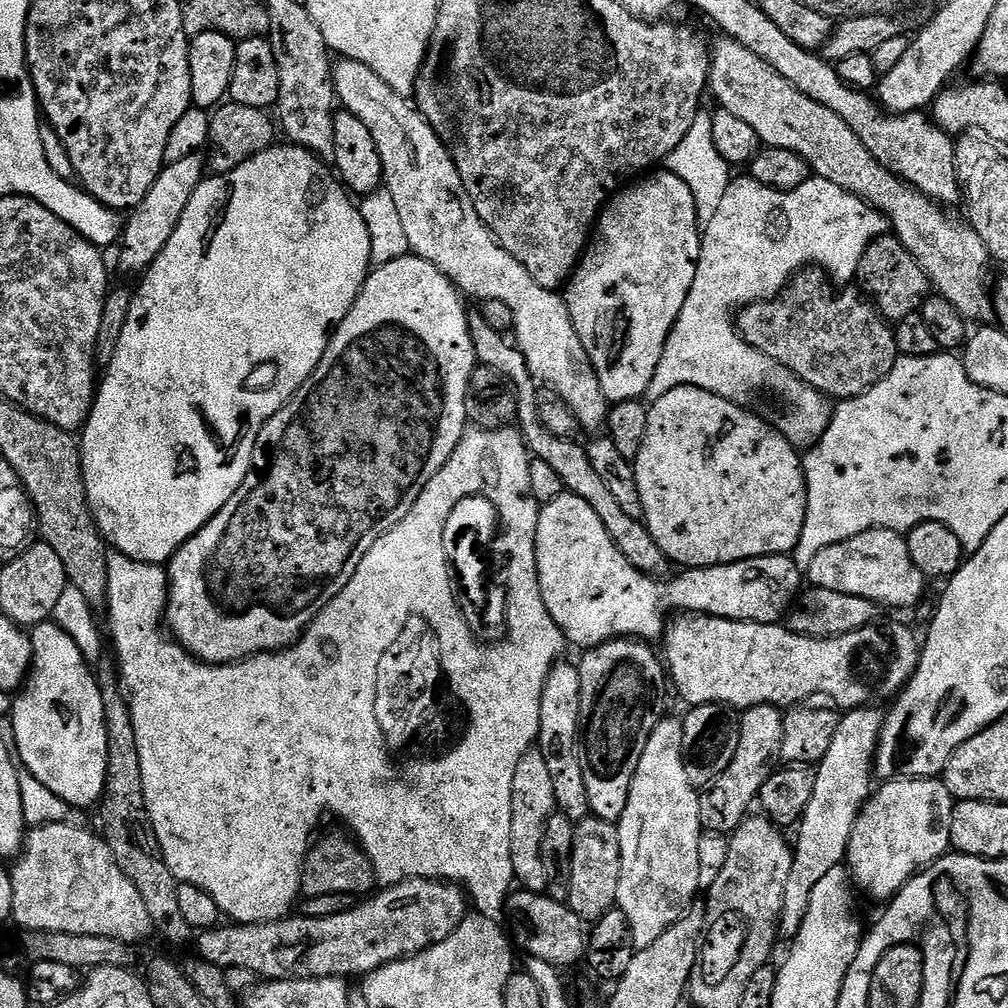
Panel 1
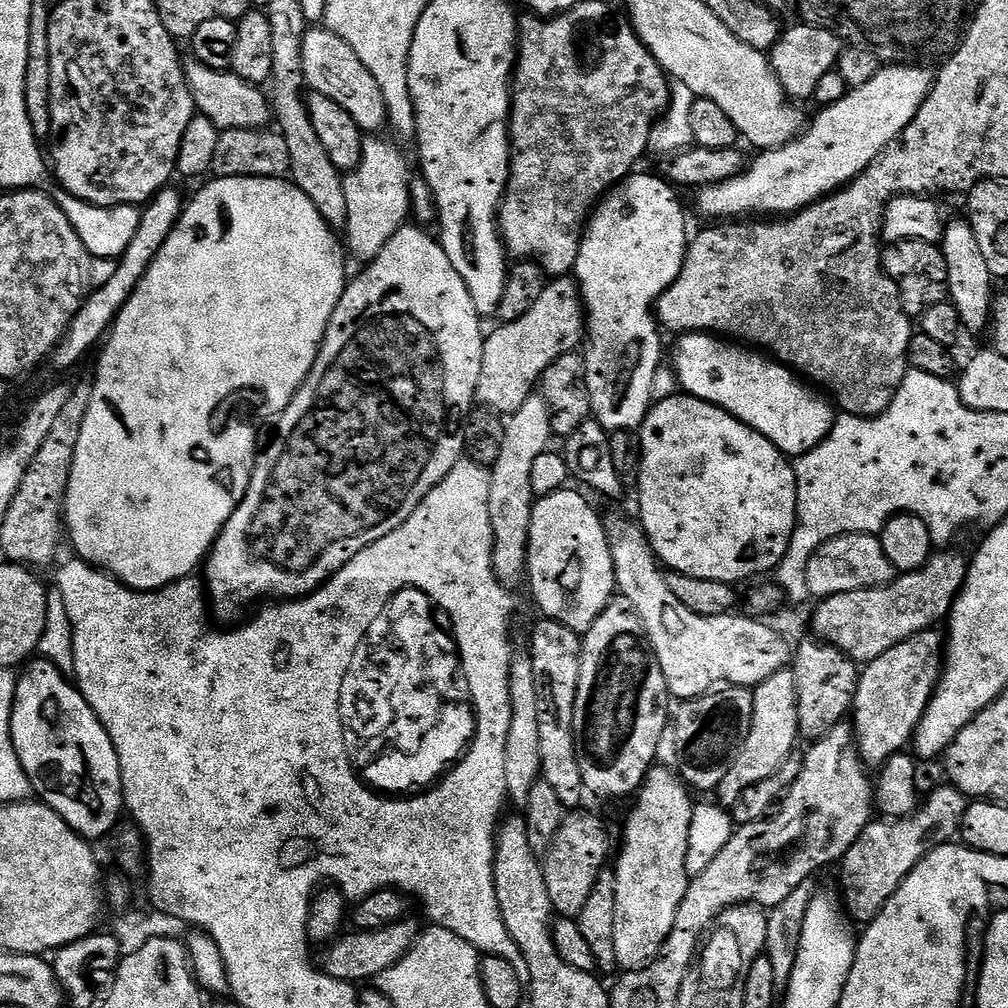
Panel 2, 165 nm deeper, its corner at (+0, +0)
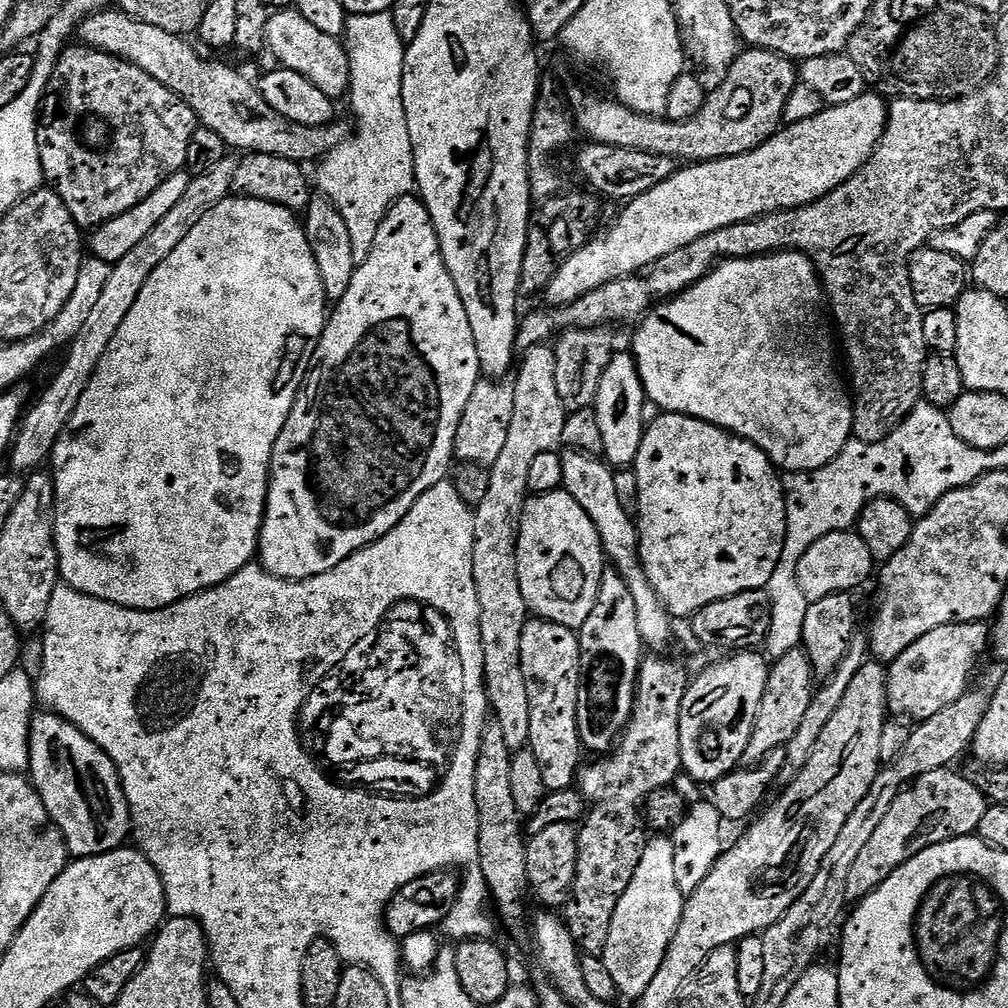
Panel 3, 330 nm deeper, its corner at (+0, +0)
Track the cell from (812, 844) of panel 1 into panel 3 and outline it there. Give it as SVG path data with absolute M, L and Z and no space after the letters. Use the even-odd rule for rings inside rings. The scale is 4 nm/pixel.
M984 622L938 626L938 630L922 634L914 646L906 646L906 650L887 665L889 713L912 722L932 718L969 691L968 679L987 648L989 651L990 628Z

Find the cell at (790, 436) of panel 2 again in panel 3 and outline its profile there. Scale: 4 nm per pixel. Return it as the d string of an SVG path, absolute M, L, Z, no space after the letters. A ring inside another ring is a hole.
M774 252L763 256L745 256L743 258L725 258L707 272L696 284L689 286L685 292L672 299L657 303L656 307L640 321L635 329L636 337L632 340L630 351L636 359L636 369L640 372L640 381L644 387L645 397L651 403L659 406L664 412L677 412L683 416L693 416L699 420L710 422L714 426L724 428L749 440L768 455L768 459L777 469L789 472L813 472L826 466L838 454L848 441L853 439L852 434L852 402L849 389L840 381L836 368L830 357L824 353L824 344L808 332L816 324L816 315L822 308L822 285L820 277L816 275L816 268L810 257L802 252Z

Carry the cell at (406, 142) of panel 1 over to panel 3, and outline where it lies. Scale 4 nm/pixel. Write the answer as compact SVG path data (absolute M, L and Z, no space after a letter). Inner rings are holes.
M276 10L268 17L266 38L268 39L267 51L269 53L272 51L280 59L277 61L283 67L310 78L310 82L314 82L314 86L318 86L318 90L322 90L322 94L333 98L349 95L350 62L348 61L348 50L337 37L322 34L322 30L317 30L311 22L306 22L306 18L302 18L300 12Z

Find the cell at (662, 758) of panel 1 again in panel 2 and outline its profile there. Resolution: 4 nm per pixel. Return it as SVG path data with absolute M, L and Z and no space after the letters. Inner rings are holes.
M653 767L648 773L643 784L640 785L638 795L635 797L636 809L628 816L628 825L624 828L624 849L620 852L620 857L616 860L614 871L616 874L616 909L614 910L614 954L616 955L616 963L621 969L631 970L633 968L642 968L645 964L651 964L655 960L660 947L666 942L666 938L670 934L670 930L674 926L674 918L678 914L678 906L682 906L682 898L688 889L688 881L690 879L686 870L686 846L690 842L690 818L694 807L693 793L690 791L689 785L685 784L683 779L671 767L660 768Z

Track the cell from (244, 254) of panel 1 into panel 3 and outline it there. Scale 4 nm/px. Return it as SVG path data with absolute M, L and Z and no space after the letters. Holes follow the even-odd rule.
M239 194L229 195L214 205L192 227L190 234L178 242L174 254L170 254L170 258L166 258L166 262L159 264L154 274L146 278L142 294L134 298L130 314L122 318L118 334L114 334L106 354L102 354L70 422L52 448L50 475L56 491L52 525L61 581L82 594L145 612L165 608L218 586L253 563L260 546L260 526L264 521L268 497L268 467L272 461L274 442L282 426L286 426L286 418L308 374L312 355L322 338L329 315L330 301L324 295L318 262L314 262L308 235L297 213L281 204Z

